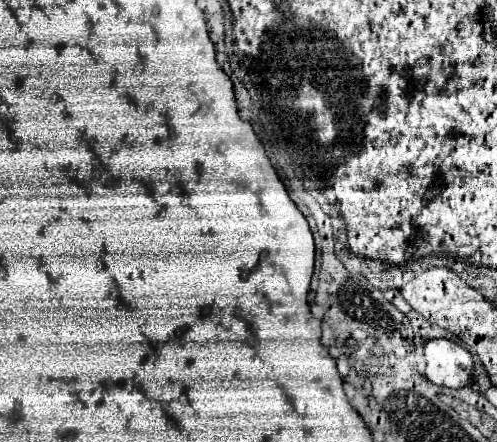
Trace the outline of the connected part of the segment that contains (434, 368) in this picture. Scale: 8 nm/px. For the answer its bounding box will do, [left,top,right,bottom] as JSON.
[424,339,474,389]

